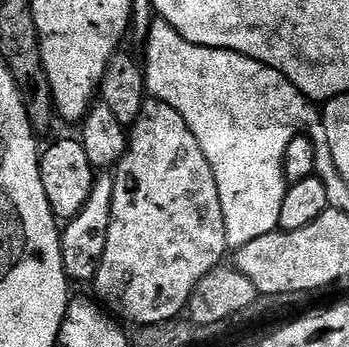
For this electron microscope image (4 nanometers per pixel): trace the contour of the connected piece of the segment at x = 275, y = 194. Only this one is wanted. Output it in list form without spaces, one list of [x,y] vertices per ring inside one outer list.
[[[157,18],[154,21],[143,61],[145,91],[154,101],[175,109],[181,123],[189,127],[199,142],[219,186],[219,202],[223,206],[229,248],[242,248],[247,242],[255,242],[255,238],[278,231],[287,187],[285,151],[294,138],[295,129],[292,110],[280,108],[273,101],[277,96],[273,87],[288,89],[289,77],[239,52],[229,52],[226,48],[200,48],[198,44],[183,39],[164,20]]]

